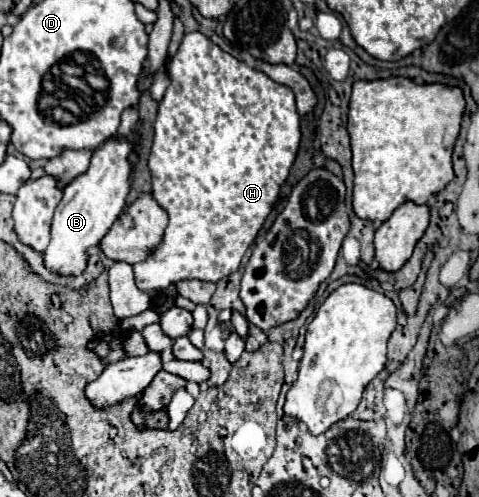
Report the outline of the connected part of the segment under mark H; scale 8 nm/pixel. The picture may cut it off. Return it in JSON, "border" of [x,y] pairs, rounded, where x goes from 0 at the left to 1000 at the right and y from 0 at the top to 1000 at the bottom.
{"border":[[[409,62],[388,66],[380,74],[380,87],[376,87],[367,111],[355,123],[355,171],[351,171],[338,203],[334,203],[322,292],[317,292],[313,316],[309,316],[309,336],[313,336],[313,348],[317,348],[317,392],[351,425],[351,457],[347,457],[342,477],[330,489],[330,497],[322,497],[301,525],[280,533],[284,573],[296,586],[322,586],[322,581],[347,581],[351,573],[384,565],[384,561],[418,561],[418,565],[455,569],[459,561],[484,553],[501,537],[501,525],[505,525],[514,501],[534,481],[543,457],[551,453],[555,437],[568,425],[568,412],[576,408],[576,400],[585,392],[585,372],[597,364],[597,356],[605,348],[605,336],[610,336],[610,328],[618,320],[618,308],[622,308],[622,296],[626,296],[626,276],[630,276],[630,268],[626,268],[626,235],[618,227],[614,187],[610,187],[605,175],[568,163],[547,143],[534,143],[534,139],[518,135],[514,127],[489,119],[484,111],[468,107],[455,91],[447,91],[422,66],[409,66]]]}

